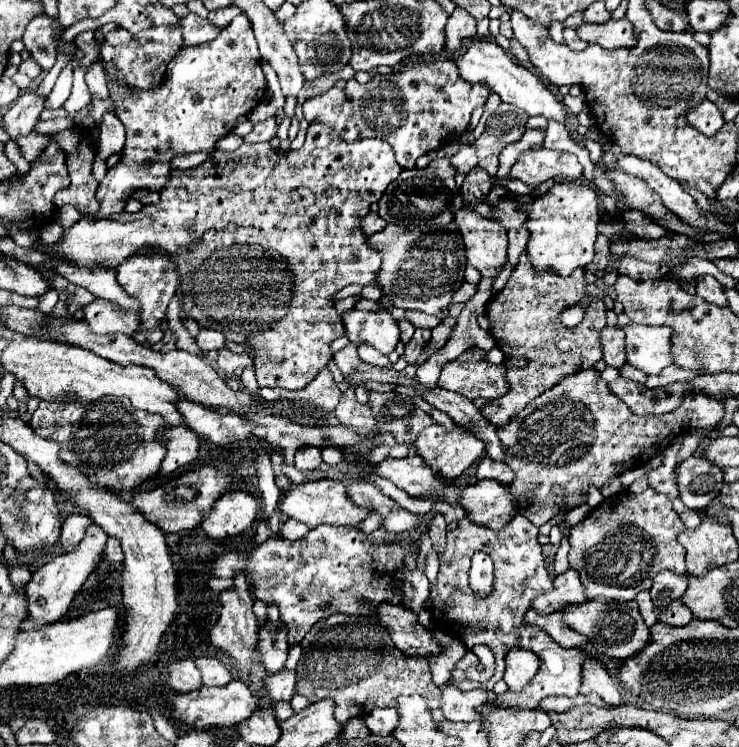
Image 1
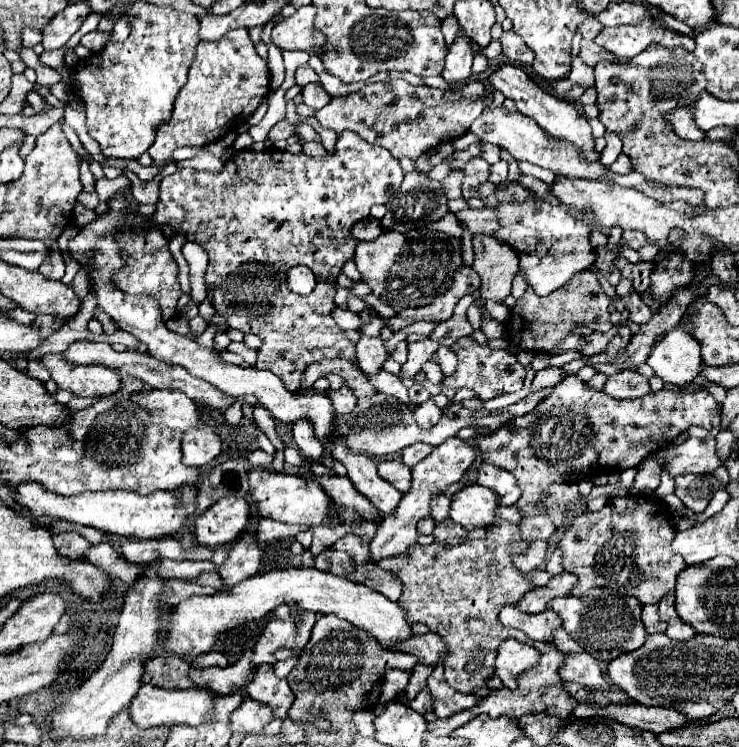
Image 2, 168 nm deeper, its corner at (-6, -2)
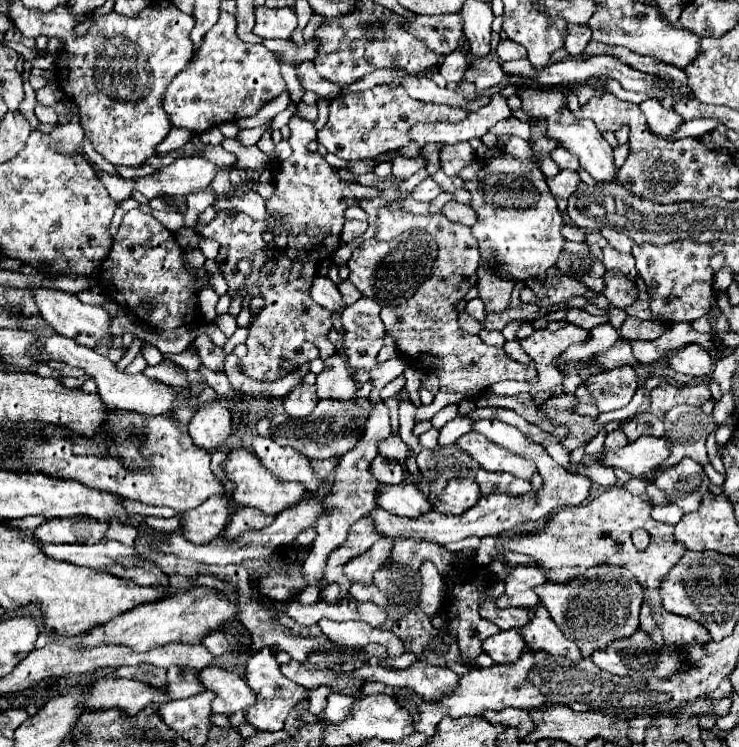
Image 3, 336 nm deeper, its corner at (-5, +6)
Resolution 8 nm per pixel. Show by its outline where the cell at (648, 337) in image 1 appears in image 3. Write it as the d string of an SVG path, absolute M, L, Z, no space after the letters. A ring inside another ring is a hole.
M689 344L681 350L671 352L669 360L675 372L689 376L707 376L713 370L713 358L699 344Z

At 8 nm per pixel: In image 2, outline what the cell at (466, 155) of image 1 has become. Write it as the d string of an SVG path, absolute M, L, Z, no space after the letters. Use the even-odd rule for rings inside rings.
M450 170L450 174L442 180L444 194L446 194L450 200L462 198L462 188L460 188L462 180L464 180L464 170Z

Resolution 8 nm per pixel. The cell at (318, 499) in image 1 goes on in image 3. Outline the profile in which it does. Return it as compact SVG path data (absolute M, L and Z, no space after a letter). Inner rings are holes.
M245 448L231 450L227 454L223 470L225 470L225 476L235 484L235 488L233 488L235 504L237 506L257 508L263 514L279 514L285 508L295 506L301 500L303 492L305 492L303 484L299 484L299 482L283 482L283 480L271 476L271 472L267 472L267 468L263 468L259 464L259 460L255 460L255 456L249 450L245 450Z

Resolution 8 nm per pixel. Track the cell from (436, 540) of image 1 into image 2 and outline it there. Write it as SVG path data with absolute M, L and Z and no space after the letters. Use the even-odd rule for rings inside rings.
M446 496L436 498L436 504L432 506L432 518L436 522L442 522L442 520L450 518L450 498L446 498Z

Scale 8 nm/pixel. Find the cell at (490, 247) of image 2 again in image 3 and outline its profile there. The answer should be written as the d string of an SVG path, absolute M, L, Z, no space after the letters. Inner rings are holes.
M479 266L477 276L479 298L483 300L487 312L503 312L509 304L515 280L503 280L501 276L495 276L495 272L487 272L483 266Z

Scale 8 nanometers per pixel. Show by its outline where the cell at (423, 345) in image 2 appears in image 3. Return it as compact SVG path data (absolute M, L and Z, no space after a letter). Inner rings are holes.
M397 376L393 382L389 382L389 384L381 390L381 400L387 400L387 398L395 396L403 386L405 386L405 378L403 378L403 376Z

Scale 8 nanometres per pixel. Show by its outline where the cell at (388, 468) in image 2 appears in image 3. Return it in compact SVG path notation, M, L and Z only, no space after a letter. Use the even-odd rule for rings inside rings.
M375 456L373 464L371 464L371 472L383 484L401 484L403 474L405 474L401 464L395 464L391 460L383 460L383 456Z

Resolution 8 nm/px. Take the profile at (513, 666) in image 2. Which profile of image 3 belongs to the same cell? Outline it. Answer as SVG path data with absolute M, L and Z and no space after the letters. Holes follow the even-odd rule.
M499 630L483 642L483 652L487 652L497 664L507 664L519 660L525 644L517 630Z

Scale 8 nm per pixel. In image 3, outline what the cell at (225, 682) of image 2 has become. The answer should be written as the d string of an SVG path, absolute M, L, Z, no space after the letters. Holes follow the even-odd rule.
M169 668L167 670L167 686L163 692L167 694L169 700L179 700L179 698L189 698L205 688L197 680L197 672L191 668Z

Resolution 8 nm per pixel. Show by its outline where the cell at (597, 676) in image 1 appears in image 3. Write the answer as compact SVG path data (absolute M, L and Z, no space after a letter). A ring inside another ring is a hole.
M537 604L533 608L533 616L523 628L519 628L519 634L529 648L543 650L553 656L565 656L573 662L581 660L581 652L577 644L563 636L563 632L549 618L549 612L543 608L543 604Z

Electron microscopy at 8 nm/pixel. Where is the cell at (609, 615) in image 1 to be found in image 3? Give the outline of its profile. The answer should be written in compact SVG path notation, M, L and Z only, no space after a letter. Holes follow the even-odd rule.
M595 566L589 568L583 576L577 576L563 584L543 582L539 588L535 588L535 592L559 630L569 640L575 640L579 644L583 656L591 656L591 652L595 652L597 648L603 648L613 640L627 638L639 630L643 588L625 568Z

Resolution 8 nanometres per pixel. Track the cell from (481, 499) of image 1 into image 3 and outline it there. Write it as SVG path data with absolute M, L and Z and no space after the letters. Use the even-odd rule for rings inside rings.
M449 480L447 486L443 488L441 496L435 500L433 510L439 514L451 514L451 516L459 516L463 512L467 512L467 508L473 508L477 504L477 500L481 498L479 492L479 484L475 484L475 480Z

